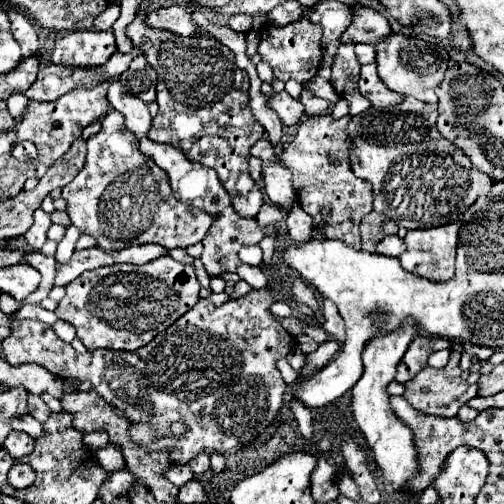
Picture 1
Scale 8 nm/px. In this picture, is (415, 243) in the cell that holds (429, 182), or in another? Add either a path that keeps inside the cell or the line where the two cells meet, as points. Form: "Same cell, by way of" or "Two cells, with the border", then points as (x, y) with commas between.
Two cells, with the border (407, 230), (429, 229), (432, 227), (439, 227), (440, 225), (447, 225), (448, 223), (453, 223), (454, 221), (461, 220)

